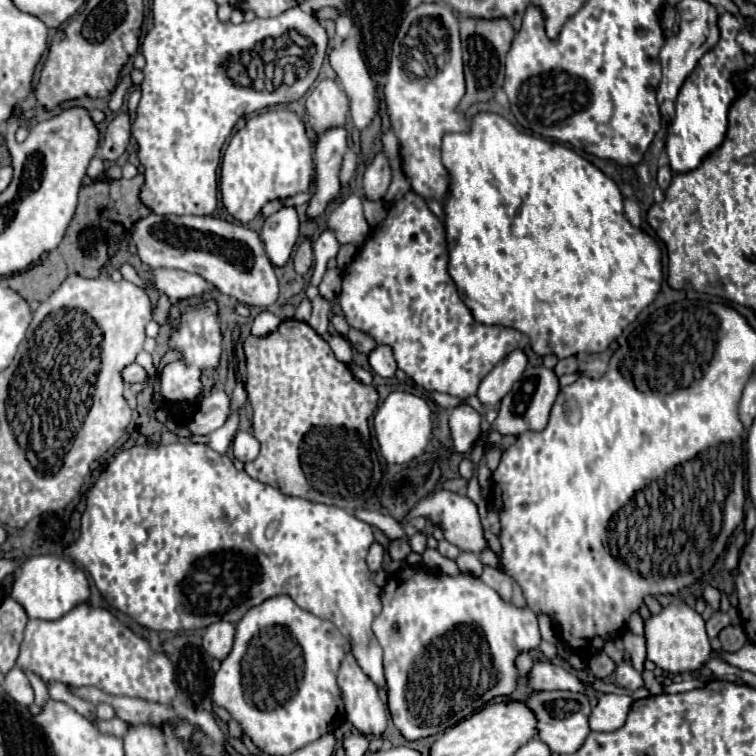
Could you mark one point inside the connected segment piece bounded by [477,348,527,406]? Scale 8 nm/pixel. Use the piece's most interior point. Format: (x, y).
(497, 384)

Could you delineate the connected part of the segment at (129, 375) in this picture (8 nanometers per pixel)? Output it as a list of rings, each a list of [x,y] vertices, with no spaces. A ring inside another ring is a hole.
[[[129,364],[125,370],[123,370],[123,378],[125,378],[125,382],[127,384],[131,384],[131,382],[139,382],[139,380],[143,380],[147,374],[145,374],[145,370],[139,366],[139,364]]]

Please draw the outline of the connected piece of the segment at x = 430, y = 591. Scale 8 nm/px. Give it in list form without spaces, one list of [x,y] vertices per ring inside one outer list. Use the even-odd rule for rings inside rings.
[[[405,566],[387,578],[381,602],[383,610],[373,622],[373,632],[385,654],[389,710],[395,726],[407,740],[441,734],[483,710],[493,698],[511,696],[519,678],[515,666],[517,656],[541,644],[537,616],[529,608],[517,608],[505,602],[491,586],[469,572],[449,576],[443,572],[429,572],[423,566]],[[395,622],[399,624],[397,632],[391,628]]]

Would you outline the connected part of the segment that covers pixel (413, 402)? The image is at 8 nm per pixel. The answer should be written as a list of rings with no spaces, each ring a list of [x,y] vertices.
[[[391,392],[381,408],[375,412],[373,420],[375,438],[379,442],[379,452],[389,464],[405,464],[415,456],[423,454],[431,436],[431,408],[423,398],[407,392]]]

